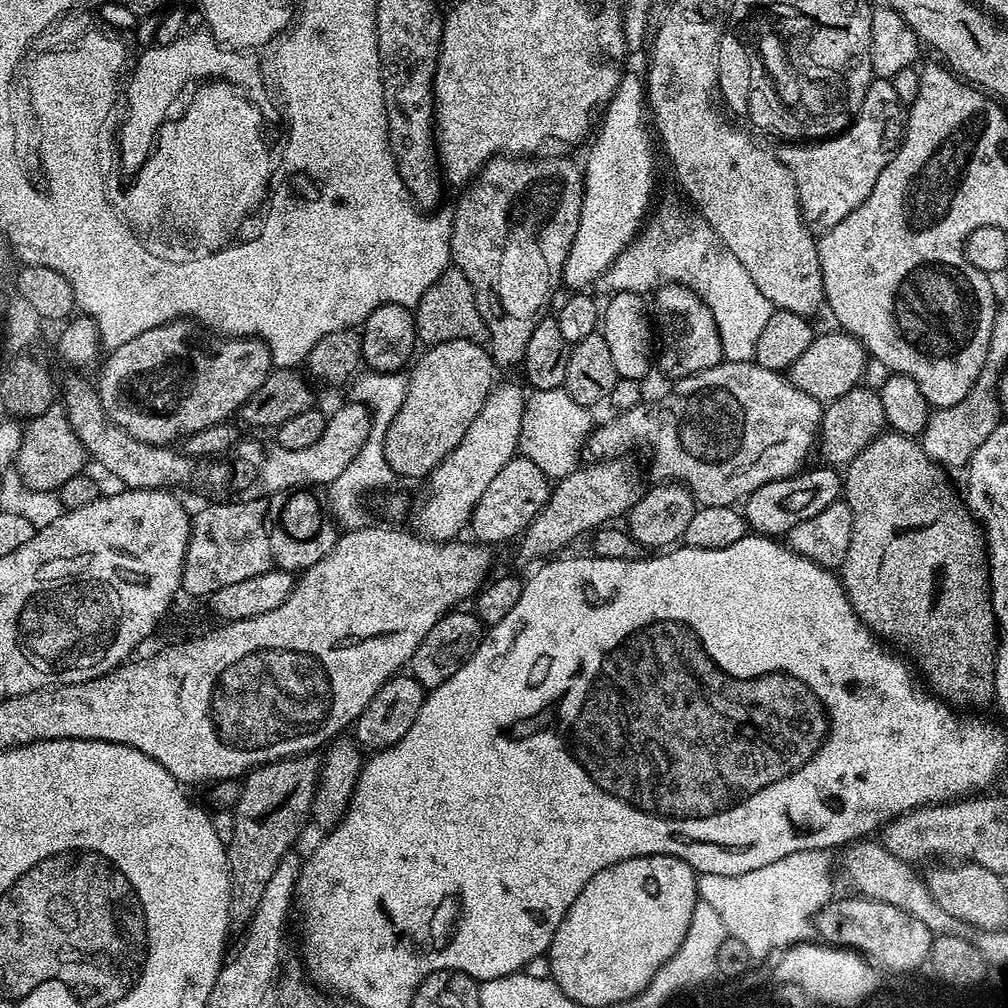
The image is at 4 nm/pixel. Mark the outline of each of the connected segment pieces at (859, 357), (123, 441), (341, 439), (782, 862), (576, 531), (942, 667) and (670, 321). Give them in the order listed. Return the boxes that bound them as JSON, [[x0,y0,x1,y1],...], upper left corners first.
[[786,330,870,402],[62,384,193,489],[234,403,372,500],[697,848,836,958],[519,458,646,560],[838,431,998,705],[654,282,724,380]]

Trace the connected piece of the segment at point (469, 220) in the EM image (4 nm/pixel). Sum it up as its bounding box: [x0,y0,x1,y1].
[451,154,584,369]

